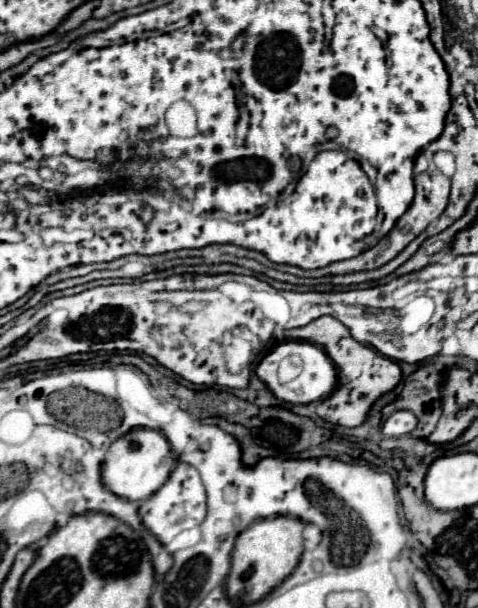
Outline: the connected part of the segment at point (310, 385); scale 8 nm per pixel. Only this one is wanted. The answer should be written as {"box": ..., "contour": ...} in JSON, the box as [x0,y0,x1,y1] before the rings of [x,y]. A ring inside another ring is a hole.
{"box":[255,341,337,403],"contour":[[[281,341],[277,343],[257,365],[255,369],[257,377],[271,389],[271,393],[277,397],[277,399],[283,399],[283,401],[289,401],[289,403],[311,403],[311,401],[321,401],[325,399],[327,395],[333,393],[337,384],[337,370],[334,363],[329,359],[329,355],[319,347],[319,345],[313,345],[309,341]],[[289,355],[301,355],[303,359],[303,371],[299,377],[295,377],[293,381],[287,381],[287,383],[279,383],[277,379],[277,367],[281,363],[281,359],[289,357]]]}

